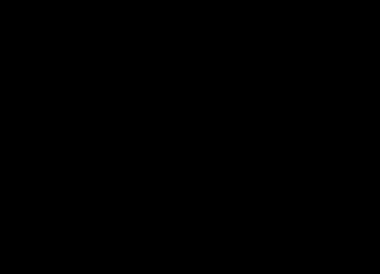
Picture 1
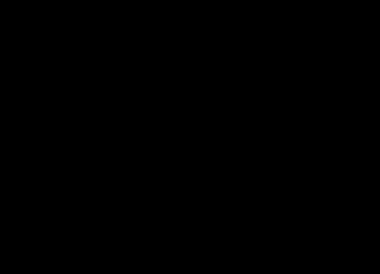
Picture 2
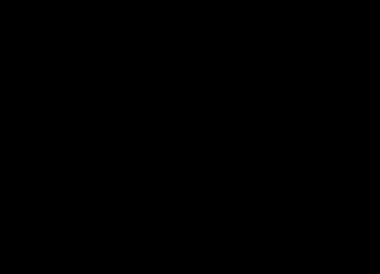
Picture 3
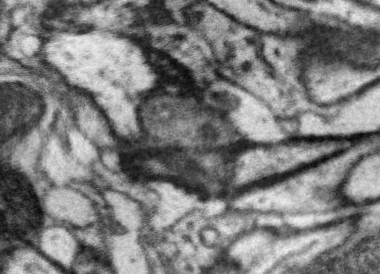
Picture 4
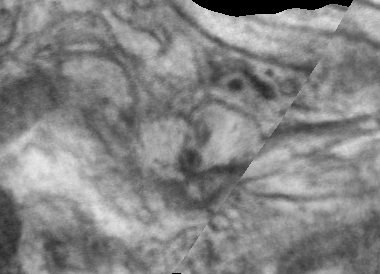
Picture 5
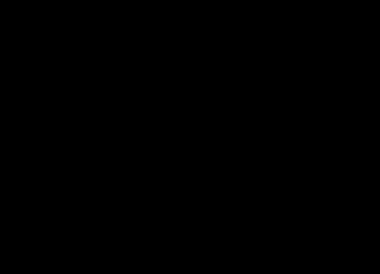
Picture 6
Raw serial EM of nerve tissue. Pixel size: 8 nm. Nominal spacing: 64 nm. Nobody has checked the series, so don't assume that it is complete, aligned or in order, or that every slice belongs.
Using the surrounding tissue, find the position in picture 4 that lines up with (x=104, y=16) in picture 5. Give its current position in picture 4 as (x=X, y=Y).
(x=118, y=6)

